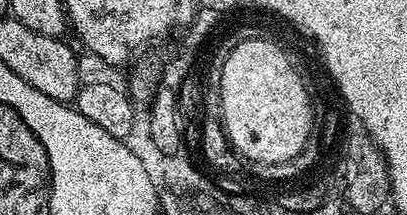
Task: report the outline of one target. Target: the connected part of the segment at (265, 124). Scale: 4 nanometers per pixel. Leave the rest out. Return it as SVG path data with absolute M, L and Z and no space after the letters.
M268 38L247 39L237 44L225 60L220 80L220 104L223 129L236 154L249 162L278 162L290 159L294 150L302 151L312 126L311 99L305 95L302 76L294 65L288 65L283 47Z

